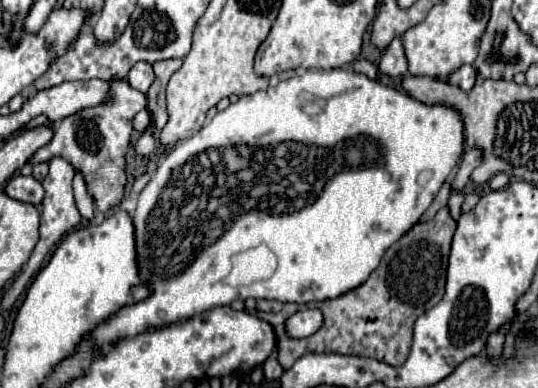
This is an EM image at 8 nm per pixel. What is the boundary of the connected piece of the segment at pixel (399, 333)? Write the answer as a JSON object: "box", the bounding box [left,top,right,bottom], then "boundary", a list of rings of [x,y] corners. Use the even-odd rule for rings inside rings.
{"box":[264,206,456,370],"boundary":[[[444,206],[432,220],[414,224],[398,242],[394,242],[384,254],[380,266],[370,274],[370,278],[362,286],[332,300],[310,302],[308,306],[284,304],[280,312],[266,314],[264,320],[268,320],[276,332],[278,362],[282,364],[282,368],[288,370],[300,356],[312,352],[356,354],[356,356],[376,358],[392,366],[400,366],[408,358],[416,318],[422,316],[426,310],[434,308],[444,296],[446,268],[454,232],[456,232],[456,220]],[[306,308],[318,308],[324,314],[320,330],[308,338],[288,336],[284,328],[286,320],[292,314]]]}

